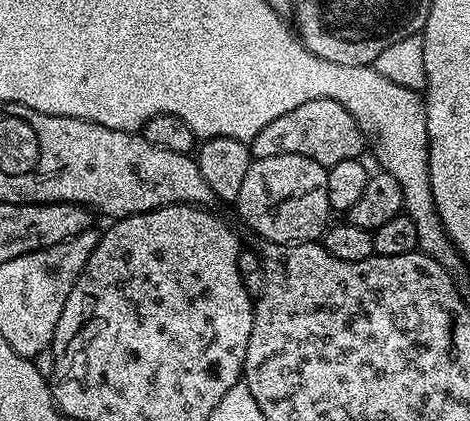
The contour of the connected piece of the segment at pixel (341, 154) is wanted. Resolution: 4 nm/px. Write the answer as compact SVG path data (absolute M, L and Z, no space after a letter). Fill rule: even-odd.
M326 98L305 101L305 105L297 105L297 109L277 117L277 121L269 121L269 125L265 125L265 129L261 129L257 137L249 140L249 146L255 159L300 155L316 159L323 167L328 168L337 165L337 161L360 158L364 154L363 139L365 143L365 132L355 115L349 113L345 105Z

